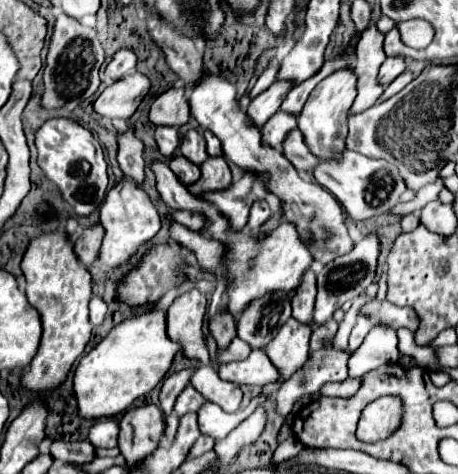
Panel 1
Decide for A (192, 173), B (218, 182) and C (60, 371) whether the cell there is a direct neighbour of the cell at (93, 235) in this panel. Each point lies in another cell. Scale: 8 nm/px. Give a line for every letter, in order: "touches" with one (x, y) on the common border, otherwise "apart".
A: apart
B: apart
C: touches (77, 256)

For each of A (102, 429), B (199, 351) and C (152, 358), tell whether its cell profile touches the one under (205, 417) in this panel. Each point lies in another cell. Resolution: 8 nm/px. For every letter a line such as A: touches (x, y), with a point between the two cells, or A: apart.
A: apart
B: apart
C: apart

